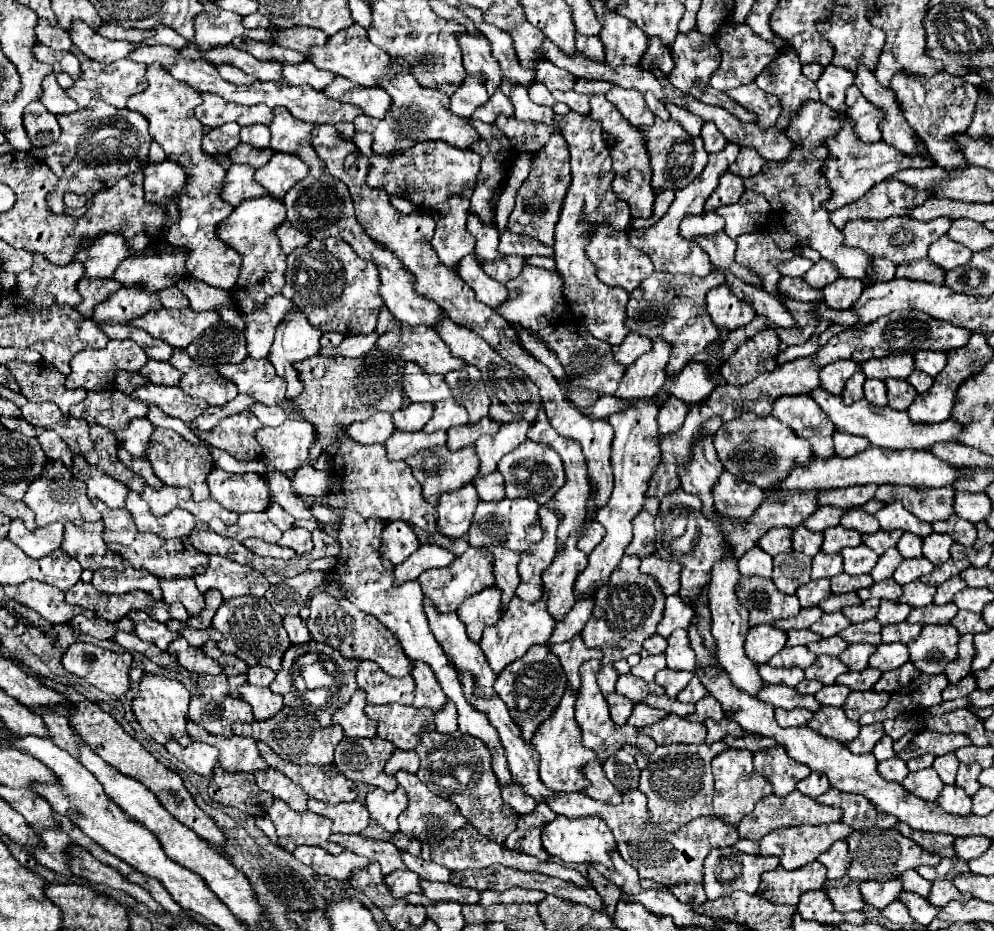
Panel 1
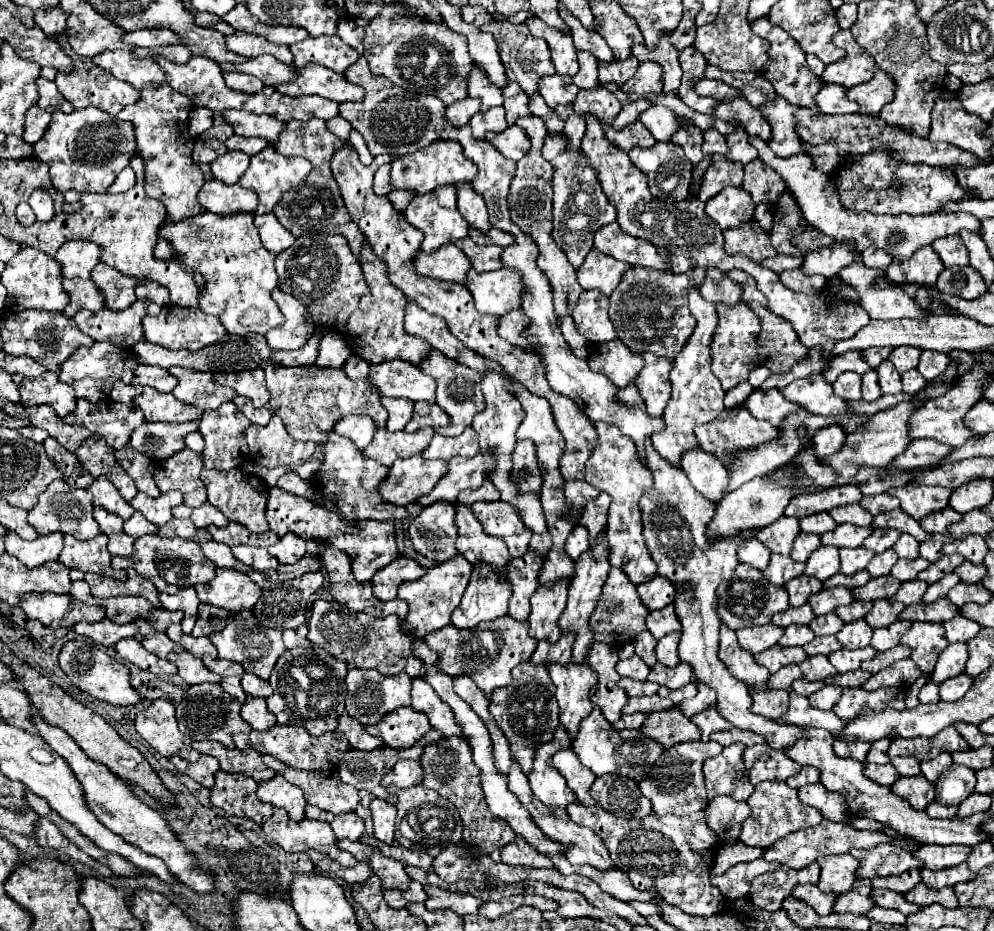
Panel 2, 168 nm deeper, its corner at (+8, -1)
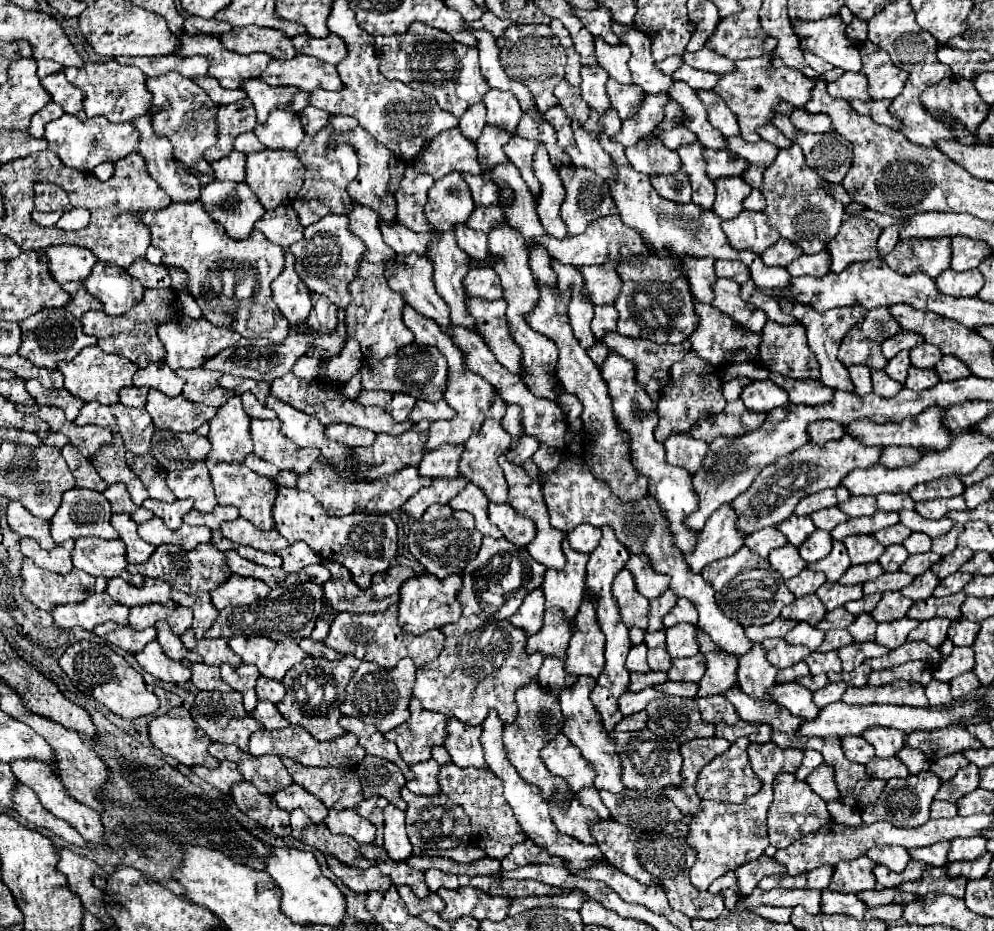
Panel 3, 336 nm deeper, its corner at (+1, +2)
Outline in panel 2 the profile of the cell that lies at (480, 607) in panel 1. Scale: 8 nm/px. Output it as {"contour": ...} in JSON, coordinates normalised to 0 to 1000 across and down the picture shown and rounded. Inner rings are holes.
{"contour":[[[477,608],[465,647],[459,657],[455,657],[455,670],[459,675],[479,675],[483,668],[507,662],[511,657],[513,638],[513,627],[503,627],[499,614],[491,608]]]}

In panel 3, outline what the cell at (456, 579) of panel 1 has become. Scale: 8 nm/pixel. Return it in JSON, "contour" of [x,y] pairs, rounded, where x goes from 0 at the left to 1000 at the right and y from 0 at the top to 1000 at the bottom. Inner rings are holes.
{"contour":[[[424,618],[409,622],[403,633],[401,646],[401,671],[413,682],[426,682],[434,676],[446,673],[450,669],[458,669],[464,663],[460,635],[464,631],[464,618],[452,618],[448,622],[440,622],[436,618]]]}

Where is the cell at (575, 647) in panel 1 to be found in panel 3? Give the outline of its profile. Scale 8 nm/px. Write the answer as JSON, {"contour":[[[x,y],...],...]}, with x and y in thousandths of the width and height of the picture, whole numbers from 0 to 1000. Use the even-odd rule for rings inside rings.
{"contour":[[[582,727],[582,731],[572,738],[572,740],[566,740],[564,742],[564,749],[562,749],[562,755],[564,755],[564,766],[568,770],[568,777],[566,777],[566,789],[585,807],[587,815],[591,815],[591,820],[595,822],[595,826],[599,828],[599,845],[601,847],[609,847],[613,852],[625,852],[629,847],[627,839],[625,839],[625,830],[627,830],[627,822],[625,822],[625,815],[621,813],[621,807],[619,807],[619,796],[615,796],[611,792],[611,787],[607,785],[607,779],[605,779],[605,770],[603,766],[599,764],[595,751],[593,751],[593,744],[595,740],[599,738],[599,729],[595,727]]]}

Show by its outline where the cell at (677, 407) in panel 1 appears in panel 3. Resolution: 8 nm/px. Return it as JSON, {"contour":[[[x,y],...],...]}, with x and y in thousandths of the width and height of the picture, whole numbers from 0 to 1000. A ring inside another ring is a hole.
{"contour":[[[611,356],[605,364],[615,377],[619,377],[621,381],[629,383],[631,388],[637,390],[639,394],[639,403],[641,403],[641,411],[643,414],[649,414],[649,420],[651,424],[661,433],[663,426],[665,426],[665,418],[667,414],[671,414],[671,405],[673,405],[673,396],[679,388],[685,388],[689,383],[689,379],[695,375],[695,368],[693,366],[687,366],[683,371],[661,371],[653,364],[647,364],[647,362],[627,362],[623,360],[621,356]]]}

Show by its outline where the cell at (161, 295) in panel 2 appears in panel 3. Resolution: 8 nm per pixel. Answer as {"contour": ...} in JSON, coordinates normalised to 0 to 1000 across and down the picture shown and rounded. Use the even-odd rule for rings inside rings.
{"contour":[[[140,276],[140,280],[136,280],[136,285],[128,287],[126,291],[132,298],[138,298],[142,302],[144,308],[172,308],[172,298],[168,295],[168,289],[164,285],[152,285],[148,280],[144,280],[146,276]]]}

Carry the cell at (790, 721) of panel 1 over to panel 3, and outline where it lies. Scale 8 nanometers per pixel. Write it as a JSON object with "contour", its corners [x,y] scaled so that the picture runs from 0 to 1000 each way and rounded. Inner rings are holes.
{"contour":[[[758,691],[756,701],[749,701],[743,706],[743,736],[747,744],[752,744],[758,751],[770,751],[778,753],[774,747],[774,740],[782,734],[782,719],[772,710],[766,691]]]}

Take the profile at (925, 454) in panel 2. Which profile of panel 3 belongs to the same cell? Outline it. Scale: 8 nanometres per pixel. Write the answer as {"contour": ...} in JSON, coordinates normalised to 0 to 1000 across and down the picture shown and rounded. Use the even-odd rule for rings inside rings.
{"contour":[[[896,480],[896,482],[888,482],[884,497],[890,502],[910,502],[910,499],[919,499],[927,493],[925,484],[921,480]]]}

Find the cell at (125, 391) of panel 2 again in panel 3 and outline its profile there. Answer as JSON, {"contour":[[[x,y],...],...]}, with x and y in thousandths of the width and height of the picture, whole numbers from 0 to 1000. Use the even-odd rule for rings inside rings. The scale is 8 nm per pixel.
{"contour":[[[128,416],[128,418],[122,418],[122,433],[126,437],[146,437],[146,431],[148,431],[148,416]]]}

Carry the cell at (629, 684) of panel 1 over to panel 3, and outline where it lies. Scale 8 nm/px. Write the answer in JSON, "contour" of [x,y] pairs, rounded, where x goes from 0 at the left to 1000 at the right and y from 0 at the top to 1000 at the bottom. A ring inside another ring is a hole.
{"contour":[[[651,721],[651,723],[635,723],[633,742],[647,742],[651,738],[657,738],[659,734],[668,734],[671,730],[671,722]]]}

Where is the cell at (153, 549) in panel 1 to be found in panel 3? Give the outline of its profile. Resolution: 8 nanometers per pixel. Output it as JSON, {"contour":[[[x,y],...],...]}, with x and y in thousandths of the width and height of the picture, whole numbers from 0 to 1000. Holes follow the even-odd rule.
{"contour":[[[204,583],[194,592],[180,590],[180,585],[160,585],[148,605],[130,607],[128,613],[130,615],[140,615],[144,620],[154,620],[154,622],[168,624],[176,635],[182,635],[182,637],[198,637],[198,635],[218,633],[232,618],[232,613],[228,611],[226,596],[212,583]]]}

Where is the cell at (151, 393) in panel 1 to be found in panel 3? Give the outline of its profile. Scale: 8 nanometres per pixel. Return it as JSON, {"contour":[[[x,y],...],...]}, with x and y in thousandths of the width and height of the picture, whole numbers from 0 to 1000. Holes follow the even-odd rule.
{"contour":[[[156,418],[150,420],[146,439],[152,446],[158,461],[170,461],[176,465],[194,465],[218,444],[216,437],[188,431],[182,424],[168,426]]]}

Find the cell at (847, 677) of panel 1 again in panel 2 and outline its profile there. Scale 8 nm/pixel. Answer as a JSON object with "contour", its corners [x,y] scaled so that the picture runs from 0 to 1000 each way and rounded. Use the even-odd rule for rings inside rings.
{"contour":[[[863,718],[863,720],[851,722],[851,724],[841,724],[835,730],[831,730],[831,735],[835,733],[835,735],[847,737],[847,739],[861,739],[861,737],[867,737],[873,728],[875,728],[875,722],[869,722]]]}

